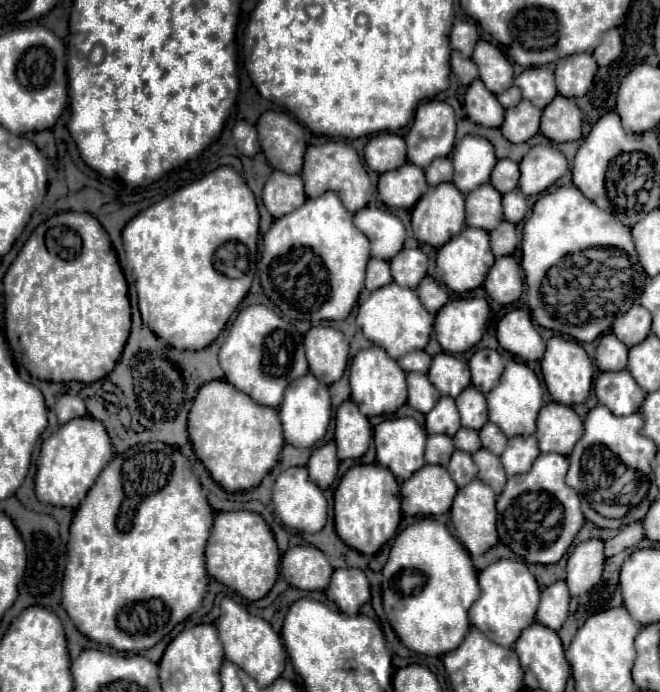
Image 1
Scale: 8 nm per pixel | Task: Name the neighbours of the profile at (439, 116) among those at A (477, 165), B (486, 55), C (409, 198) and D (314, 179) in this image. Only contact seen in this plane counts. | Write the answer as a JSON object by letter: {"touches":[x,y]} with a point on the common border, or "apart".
{"A":{"touches":[452,148]},"B":"apart","C":{"touches":[415,163]},"D":"apart"}

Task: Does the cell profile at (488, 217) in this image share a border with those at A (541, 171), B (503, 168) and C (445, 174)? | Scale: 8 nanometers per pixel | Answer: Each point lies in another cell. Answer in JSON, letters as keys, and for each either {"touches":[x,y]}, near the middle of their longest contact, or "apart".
{"A":"apart","B":{"touches":[495,187]},"C":"apart"}

